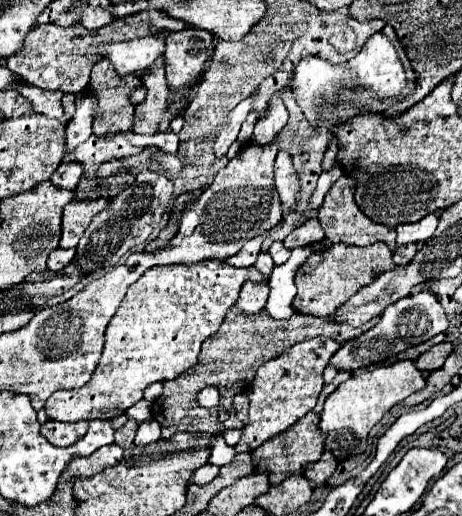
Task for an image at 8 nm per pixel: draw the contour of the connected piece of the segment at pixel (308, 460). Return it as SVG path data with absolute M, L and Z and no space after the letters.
M308 412L292 428L288 428L280 436L274 436L274 438L266 440L262 446L252 450L250 454L252 454L255 471L266 472L268 470L270 472L270 484L274 484L274 486L284 482L284 478L288 478L292 474L302 474L306 470L306 466L320 460L320 456L324 452L326 436L322 436L318 424L320 424L320 416L316 412Z

